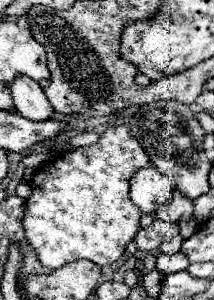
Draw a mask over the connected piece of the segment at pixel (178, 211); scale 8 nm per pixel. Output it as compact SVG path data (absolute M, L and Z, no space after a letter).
M174 187L172 190L172 200L168 204L160 206L158 218L166 220L166 222L178 222L178 220L192 218L192 212L194 212L194 202Z

